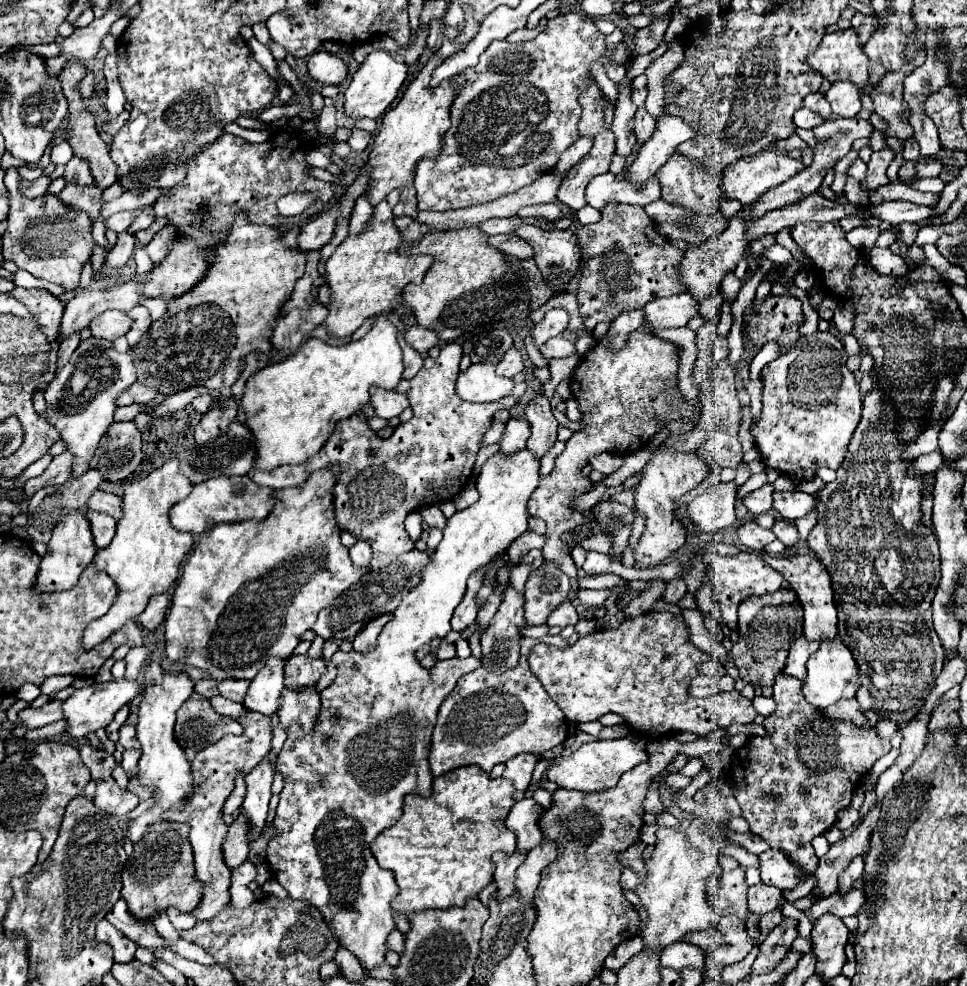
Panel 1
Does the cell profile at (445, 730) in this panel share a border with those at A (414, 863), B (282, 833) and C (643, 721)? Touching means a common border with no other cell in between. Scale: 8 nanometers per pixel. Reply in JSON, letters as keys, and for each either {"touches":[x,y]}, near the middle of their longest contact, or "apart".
{"A":{"touches":[461,766]},"B":{"touches":[437,716]},"C":{"touches":[541,681]}}

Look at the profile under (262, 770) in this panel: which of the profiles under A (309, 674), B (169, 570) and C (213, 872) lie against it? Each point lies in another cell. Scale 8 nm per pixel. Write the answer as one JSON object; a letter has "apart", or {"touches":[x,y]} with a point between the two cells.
{"A":"apart","B":"apart","C":{"touches":[255,765]}}

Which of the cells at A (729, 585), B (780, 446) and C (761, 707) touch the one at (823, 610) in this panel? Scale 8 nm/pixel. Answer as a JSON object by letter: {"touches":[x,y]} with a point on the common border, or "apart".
{"A":{"touches":[771,566]},"B":"apart","C":"apart"}

